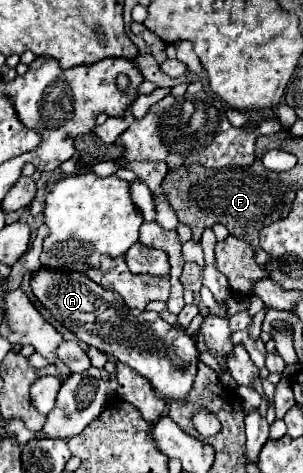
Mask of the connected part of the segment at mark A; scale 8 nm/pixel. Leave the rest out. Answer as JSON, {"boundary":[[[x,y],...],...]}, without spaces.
{"boundary":[[[42,268],[36,278],[32,278],[32,292],[60,324],[78,336],[80,342],[98,348],[144,376],[158,398],[176,402],[186,400],[198,370],[198,352],[192,336],[160,320],[156,312],[144,310],[140,314],[138,310],[130,310],[116,292],[104,290],[80,272],[44,272]]]}

